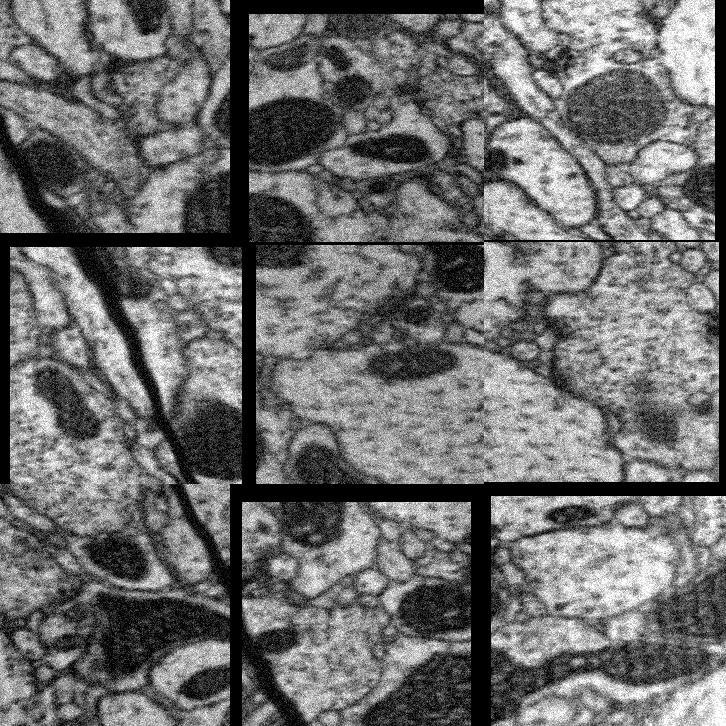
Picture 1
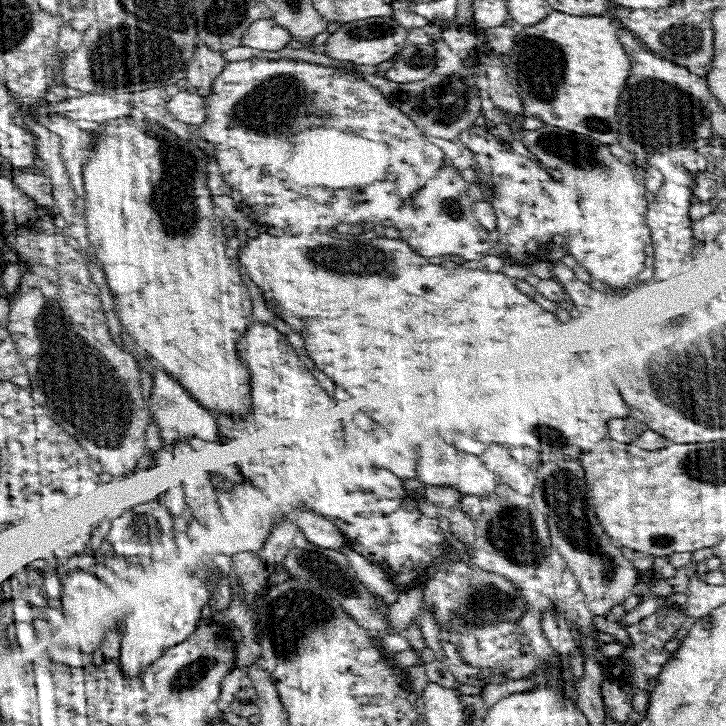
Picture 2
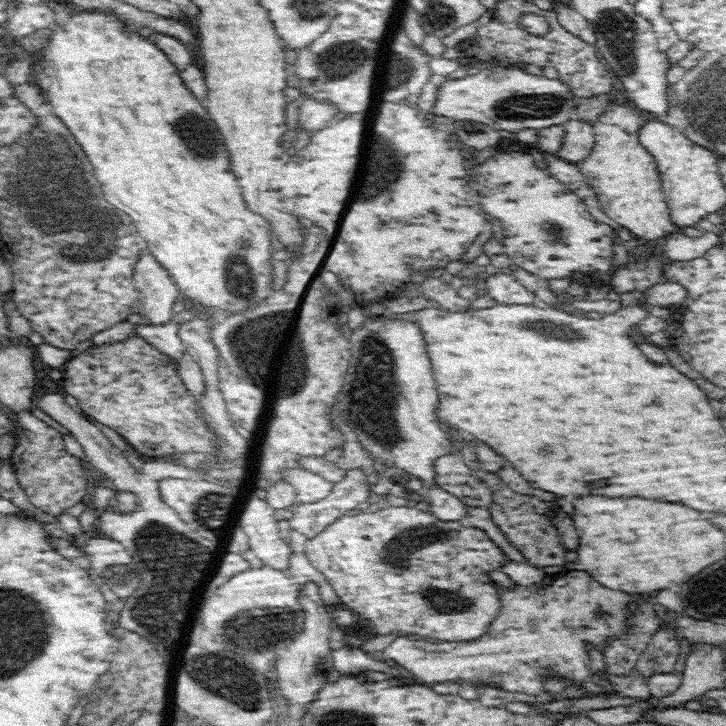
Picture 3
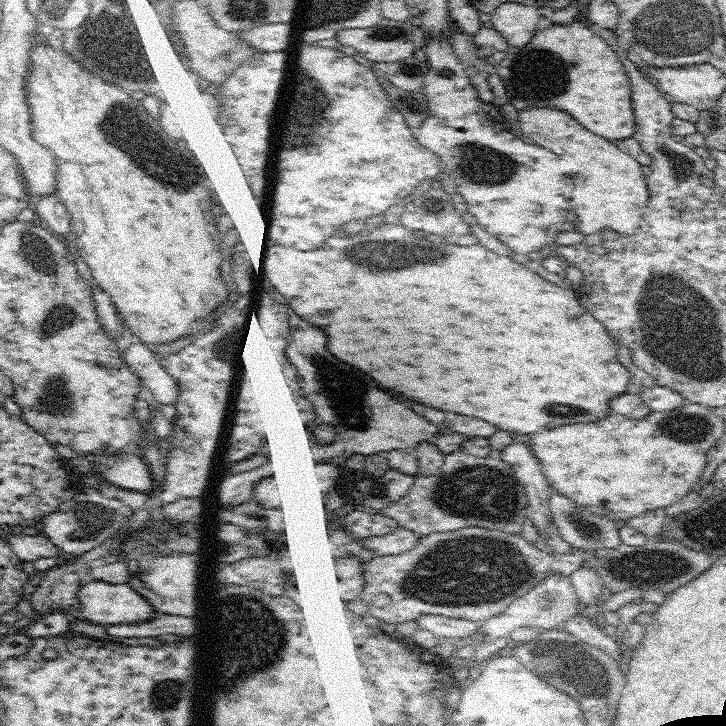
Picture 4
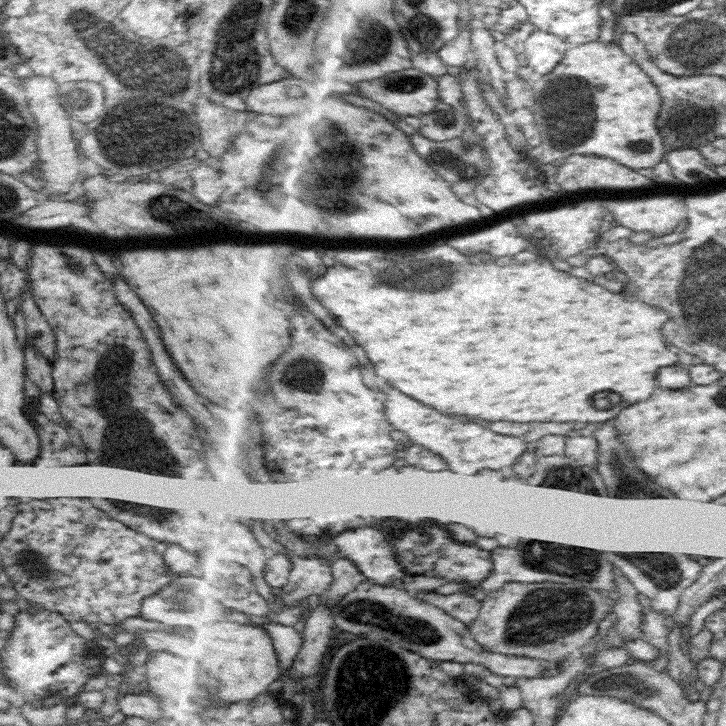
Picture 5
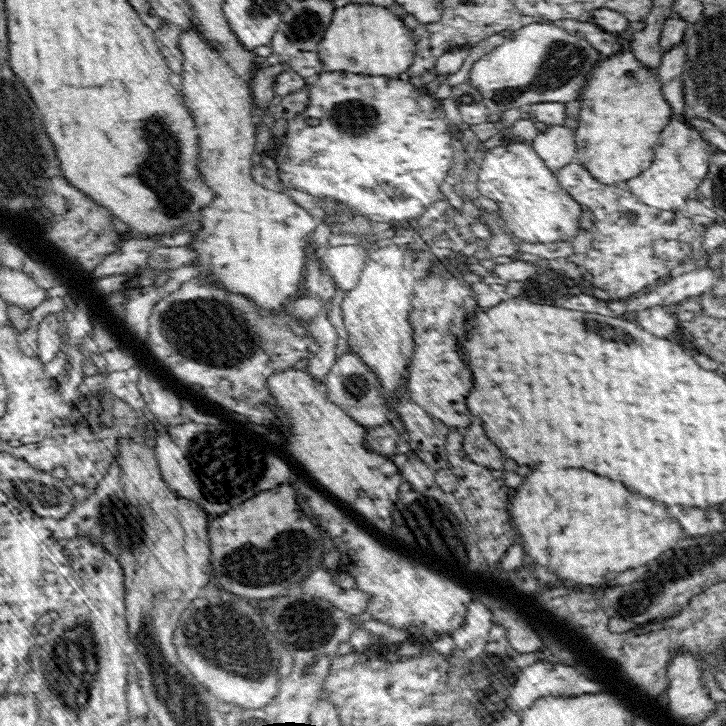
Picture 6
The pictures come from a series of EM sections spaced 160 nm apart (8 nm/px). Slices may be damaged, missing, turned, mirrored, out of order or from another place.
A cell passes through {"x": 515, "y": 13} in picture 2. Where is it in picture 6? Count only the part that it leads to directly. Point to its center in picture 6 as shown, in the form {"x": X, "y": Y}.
{"x": 555, "y": 147}

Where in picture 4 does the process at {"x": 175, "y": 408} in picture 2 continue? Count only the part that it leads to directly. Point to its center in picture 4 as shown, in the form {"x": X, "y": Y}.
{"x": 138, "y": 355}

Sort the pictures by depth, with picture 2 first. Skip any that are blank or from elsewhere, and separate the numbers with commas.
2, 5, 4, 1, 3, 6

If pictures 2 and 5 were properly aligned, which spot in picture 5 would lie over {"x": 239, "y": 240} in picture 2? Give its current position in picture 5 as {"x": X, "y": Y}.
{"x": 279, "y": 253}

